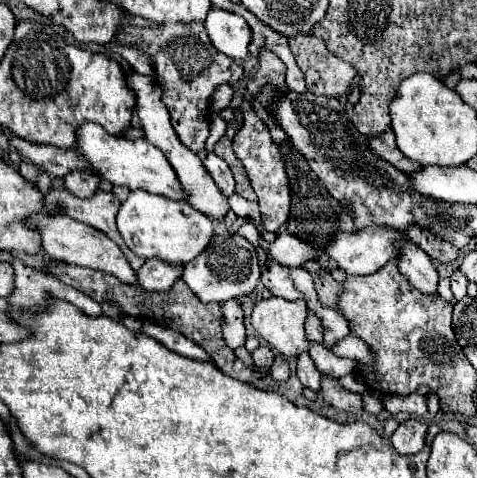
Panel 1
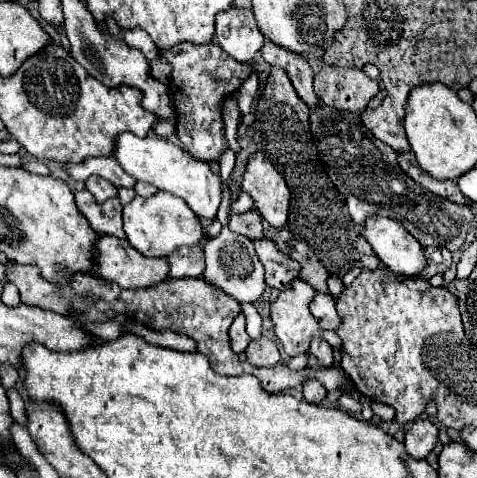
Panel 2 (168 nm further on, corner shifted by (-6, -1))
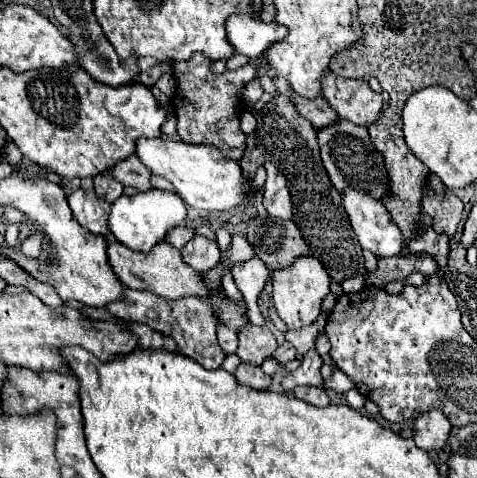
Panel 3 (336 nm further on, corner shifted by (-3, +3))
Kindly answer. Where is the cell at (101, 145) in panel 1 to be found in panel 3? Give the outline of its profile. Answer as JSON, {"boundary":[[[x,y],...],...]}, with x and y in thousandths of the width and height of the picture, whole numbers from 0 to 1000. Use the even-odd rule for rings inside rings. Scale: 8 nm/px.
{"boundary":[[[291,289],[287,326],[321,360],[350,372],[375,414],[413,439],[472,444],[493,439],[509,423],[535,414],[547,397],[530,389],[530,368],[514,368],[501,339],[468,326],[447,301],[392,301],[363,289]]]}

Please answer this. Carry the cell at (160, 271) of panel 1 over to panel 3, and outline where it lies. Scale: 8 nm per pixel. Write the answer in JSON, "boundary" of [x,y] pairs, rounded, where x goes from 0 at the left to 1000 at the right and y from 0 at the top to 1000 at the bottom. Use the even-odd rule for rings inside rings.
{"boundary":[[[409,490],[392,506],[392,515],[379,519],[379,531],[384,531],[384,544],[400,561],[413,561],[417,569],[434,569],[463,548],[463,523],[455,515],[455,502],[417,494],[417,490]]]}

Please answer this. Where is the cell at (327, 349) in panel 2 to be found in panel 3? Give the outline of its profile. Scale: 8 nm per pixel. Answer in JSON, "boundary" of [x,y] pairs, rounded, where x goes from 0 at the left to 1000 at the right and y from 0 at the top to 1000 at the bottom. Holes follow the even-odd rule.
{"boundary":[[[648,732],[635,753],[631,766],[618,778],[606,778],[589,791],[589,808],[597,816],[597,824],[614,824],[614,812],[623,808],[677,808],[677,791],[673,791],[673,770],[677,753],[660,732]]]}

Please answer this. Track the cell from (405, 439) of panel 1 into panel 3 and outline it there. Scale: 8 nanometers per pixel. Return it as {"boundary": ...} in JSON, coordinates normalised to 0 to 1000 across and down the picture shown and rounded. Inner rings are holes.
{"boundary":[[[899,858],[874,870],[866,904],[870,904],[866,921],[874,933],[883,933],[883,941],[916,946],[933,937],[941,904],[945,904],[945,887],[929,862]]]}

